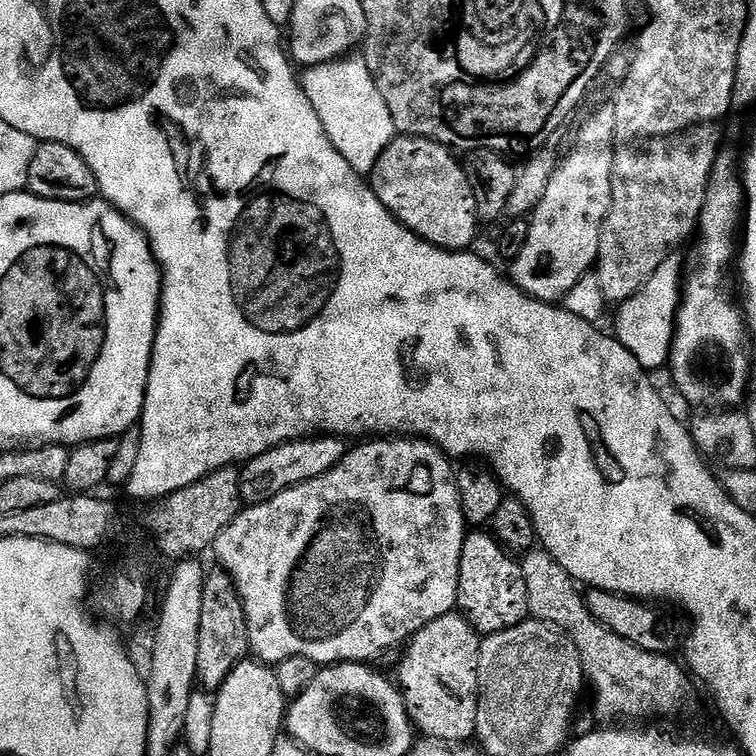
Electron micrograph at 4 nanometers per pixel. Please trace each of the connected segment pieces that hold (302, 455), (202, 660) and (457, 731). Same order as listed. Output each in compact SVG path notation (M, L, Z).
M317 434L302 440L288 440L266 450L266 454L258 454L258 458L247 461L239 469L241 501L248 506L261 504L302 482L310 482L310 478L318 478L318 474L326 474L326 470L334 470L344 457L344 444L339 436Z
M216 566L205 575L202 586L202 618L198 626L198 670L196 679L204 690L219 690L226 678L244 660L249 659L248 627L238 586L223 568Z
M459 611L446 614L442 618L434 618L434 622L430 622L426 626L422 626L422 630L418 630L411 640L407 641L406 647L403 649L404 657L400 660L400 680L398 679L398 687L400 693L404 696L404 705L408 711L408 717L412 719L413 729L421 737L427 738L433 736L439 740L449 742L468 742L475 737L476 723L478 722L478 702L480 701L480 641L481 633L477 632L474 626L470 626L470 622L465 616L460 615Z

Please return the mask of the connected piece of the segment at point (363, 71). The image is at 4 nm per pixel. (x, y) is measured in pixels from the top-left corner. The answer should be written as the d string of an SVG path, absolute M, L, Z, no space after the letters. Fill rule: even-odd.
M349 54L325 64L305 67L299 82L306 98L310 98L310 106L314 106L314 114L318 114L318 122L322 122L322 130L326 130L326 138L330 138L334 150L350 162L359 176L367 177L382 156L382 150L386 150L398 133L390 118L390 106L386 106L386 98L378 94L378 86L363 55Z

